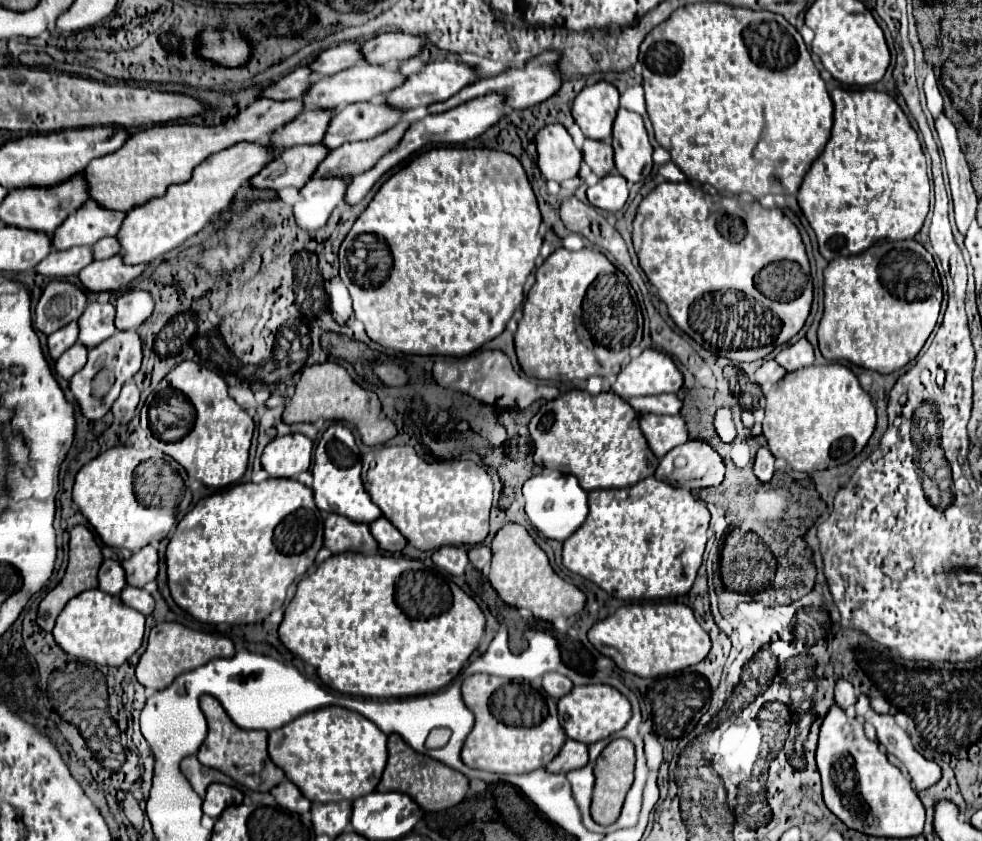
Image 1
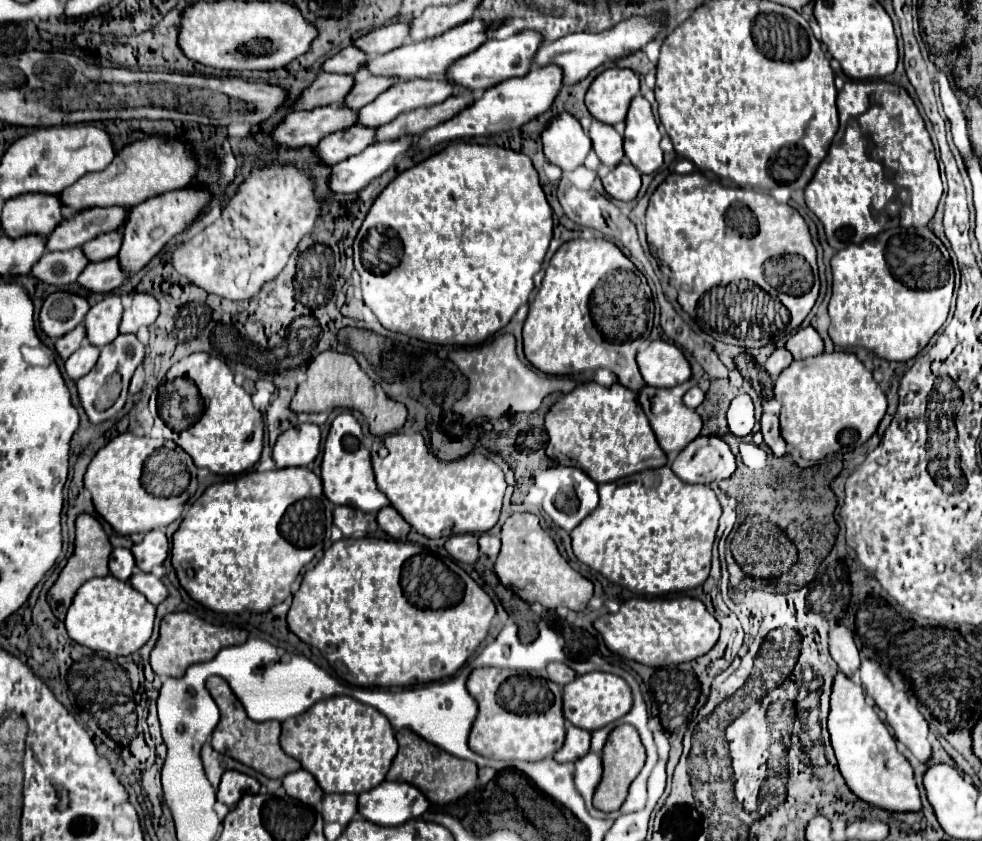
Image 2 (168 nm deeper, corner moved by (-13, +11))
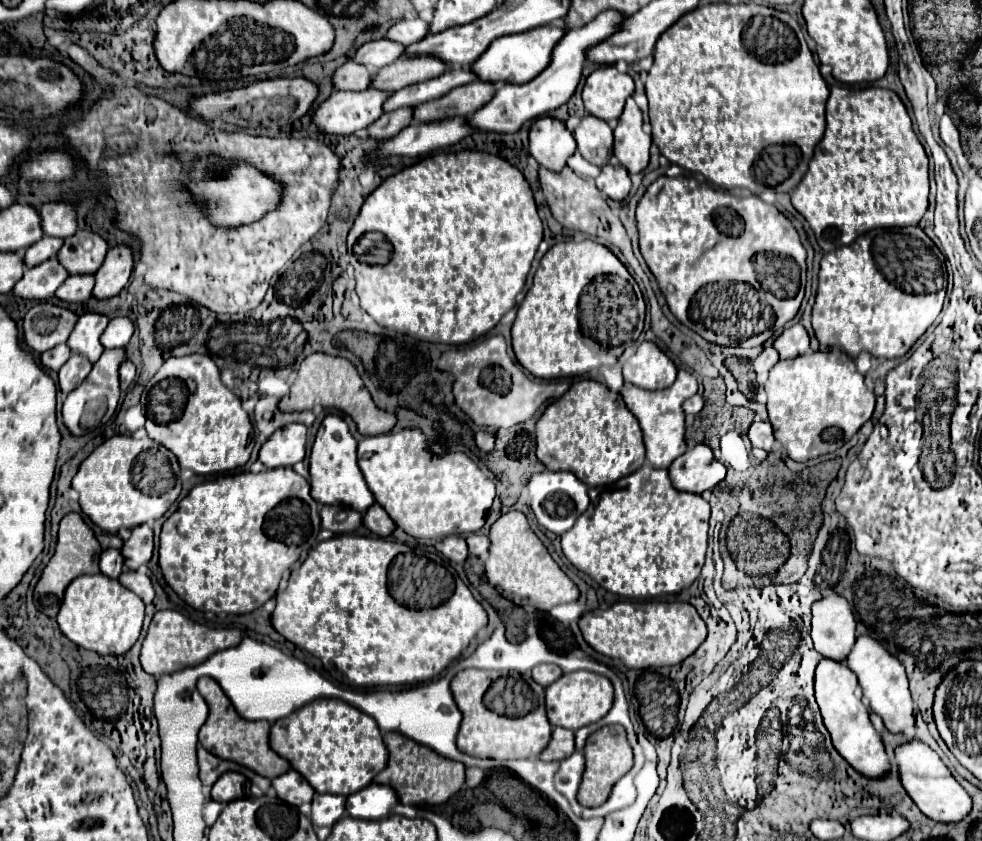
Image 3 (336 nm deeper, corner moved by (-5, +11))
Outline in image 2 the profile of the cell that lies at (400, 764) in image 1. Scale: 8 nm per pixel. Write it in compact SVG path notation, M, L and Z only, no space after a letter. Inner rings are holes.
M408 728L398 730L396 740L398 740L400 748L398 748L396 760L392 762L392 768L390 768L388 776L386 776L386 780L400 780L400 782L414 784L434 804L454 802L454 800L462 798L464 794L468 794L472 788L476 788L478 768L476 768L474 762L462 760L462 758L456 758L456 756L444 752L442 748L426 742L424 738L420 738L418 734L414 734Z

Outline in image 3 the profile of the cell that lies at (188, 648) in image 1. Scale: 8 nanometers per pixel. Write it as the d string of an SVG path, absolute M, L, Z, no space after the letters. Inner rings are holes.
M160 610L154 614L148 634L144 638L142 652L140 652L140 664L142 664L144 672L148 672L152 676L172 674L182 668L188 668L188 666L198 666L210 654L224 650L224 648L232 648L232 646L240 644L240 640L242 640L242 634L236 628L208 628L208 626L202 626L202 624L182 616L180 612Z

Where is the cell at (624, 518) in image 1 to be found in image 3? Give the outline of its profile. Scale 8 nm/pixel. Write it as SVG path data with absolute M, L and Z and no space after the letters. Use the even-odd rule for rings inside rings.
M642 466L612 486L590 488L588 496L592 504L580 515L580 520L562 534L562 552L604 590L628 600L652 600L690 588L700 576L710 518L710 504L700 494L678 492L666 470Z

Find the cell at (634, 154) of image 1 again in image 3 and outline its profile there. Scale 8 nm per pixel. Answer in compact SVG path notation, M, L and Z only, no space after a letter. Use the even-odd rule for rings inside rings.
M630 98L614 128L614 156L630 174L638 174L648 166L650 144L652 138L642 130L642 112Z

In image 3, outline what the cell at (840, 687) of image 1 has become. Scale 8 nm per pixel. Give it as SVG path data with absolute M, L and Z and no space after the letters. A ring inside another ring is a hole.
M826 594L812 604L812 640L822 656L846 660L856 642L856 618L844 596Z

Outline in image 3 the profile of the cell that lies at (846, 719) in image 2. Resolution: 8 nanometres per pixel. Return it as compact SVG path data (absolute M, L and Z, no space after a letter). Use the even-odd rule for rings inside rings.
M822 658L818 662L816 676L814 676L814 692L816 692L814 696L820 706L824 724L832 736L832 744L846 758L846 762L852 768L856 768L860 774L868 778L878 778L880 774L886 774L890 770L890 760L886 756L880 734L870 724L868 708L854 694L856 688L858 688L856 674L846 664L828 658Z

